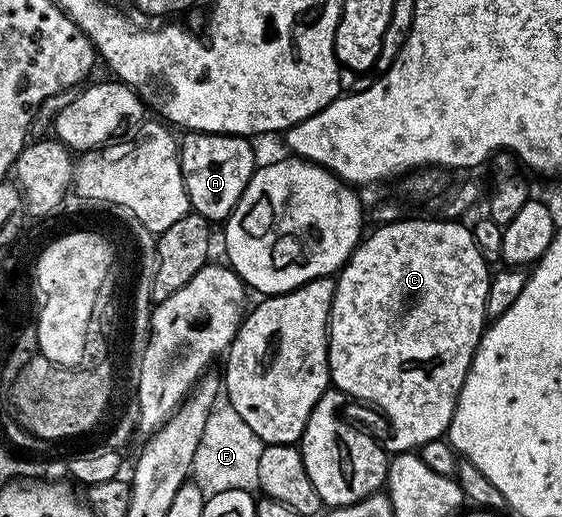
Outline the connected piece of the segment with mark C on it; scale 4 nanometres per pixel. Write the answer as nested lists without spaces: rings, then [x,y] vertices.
[[[400,219],[381,225],[371,230],[360,241],[347,264],[339,270],[335,283],[335,294],[331,304],[331,319],[327,330],[327,366],[331,372],[331,385],[348,398],[356,397],[367,405],[376,405],[387,416],[391,424],[391,438],[385,441],[388,454],[405,453],[418,450],[431,441],[438,441],[451,426],[455,404],[459,402],[459,392],[471,369],[471,360],[479,341],[483,338],[487,316],[487,292],[491,286],[492,274],[487,273],[489,262],[481,259],[477,243],[473,243],[470,228],[455,219],[438,219],[439,221],[406,221]]]

